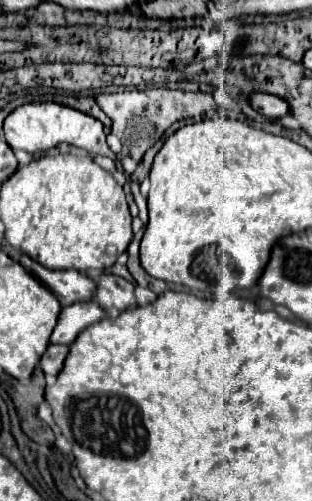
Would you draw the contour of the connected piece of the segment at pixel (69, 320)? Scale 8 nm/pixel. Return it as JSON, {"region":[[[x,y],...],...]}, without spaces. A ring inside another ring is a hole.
{"region":[[[97,302],[69,304],[59,312],[59,320],[51,334],[51,344],[71,344],[81,330],[105,318],[105,312]]]}

